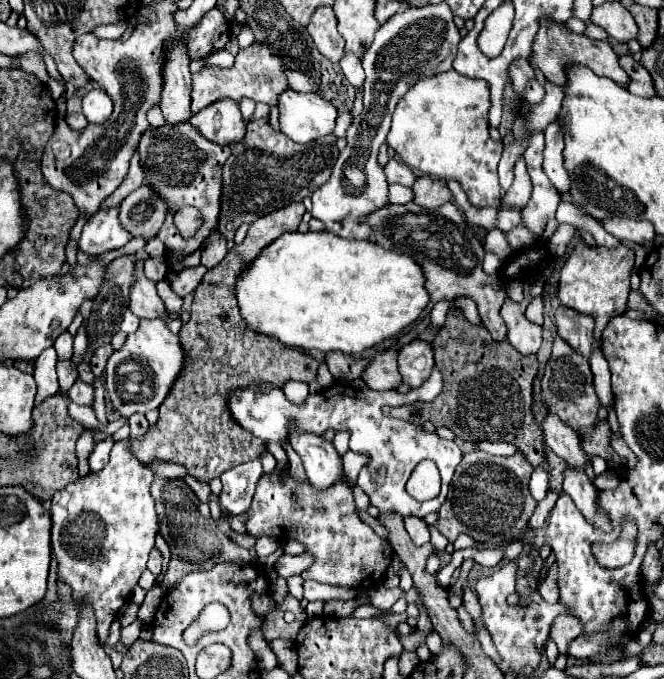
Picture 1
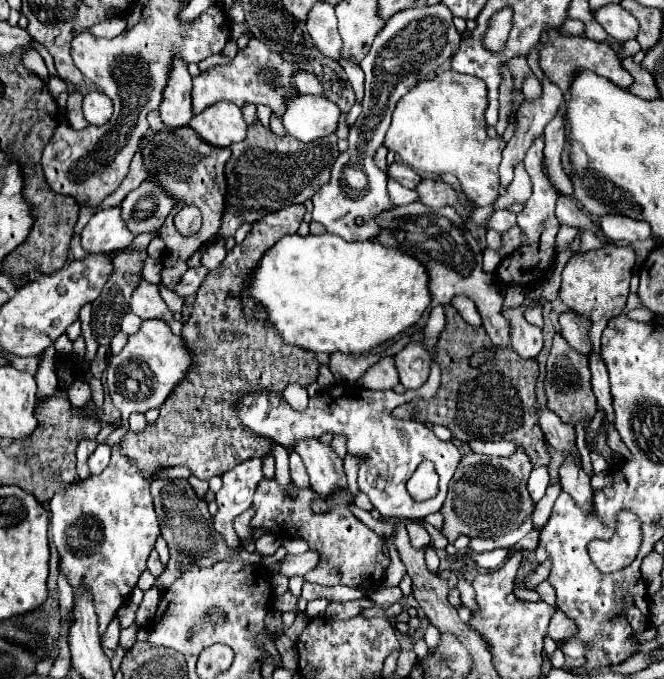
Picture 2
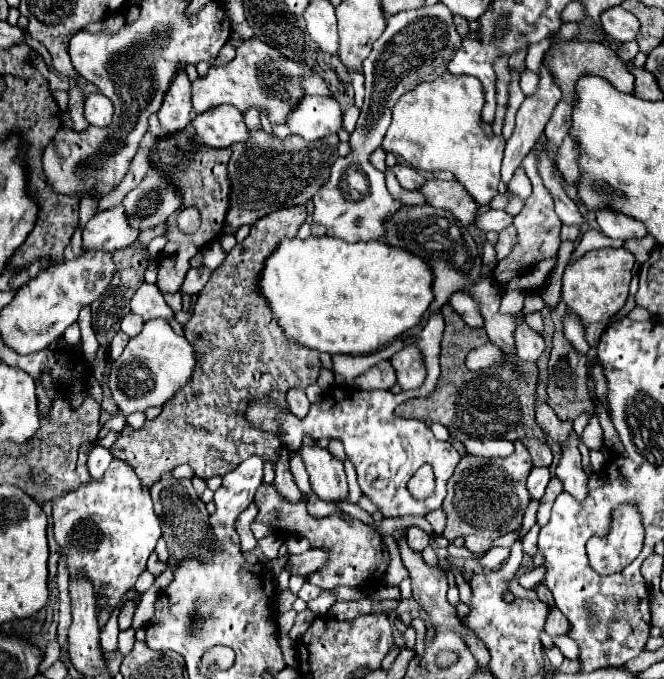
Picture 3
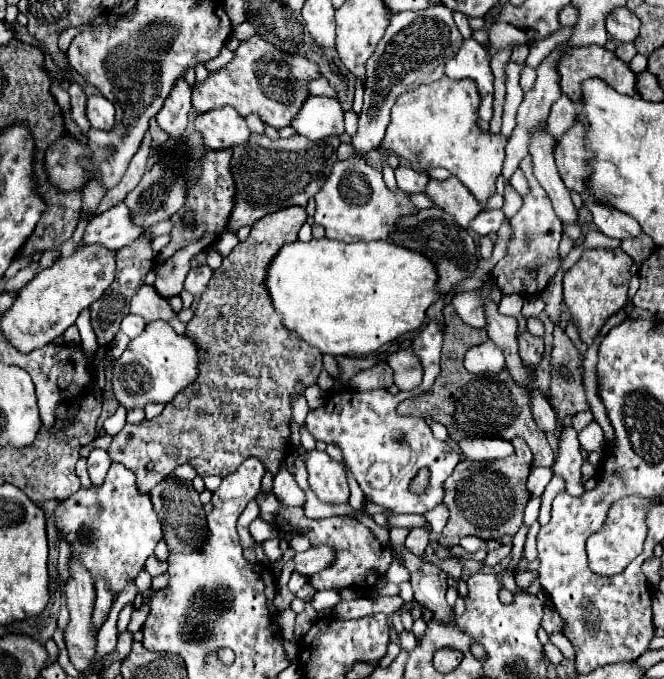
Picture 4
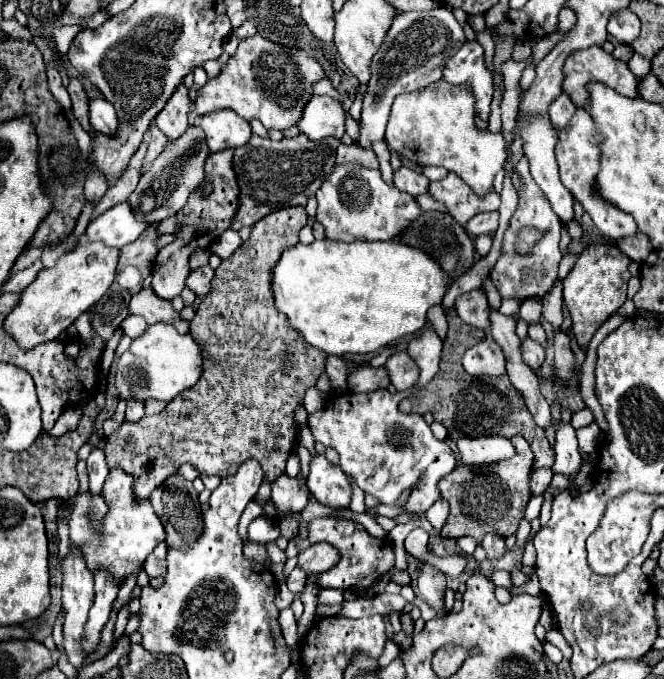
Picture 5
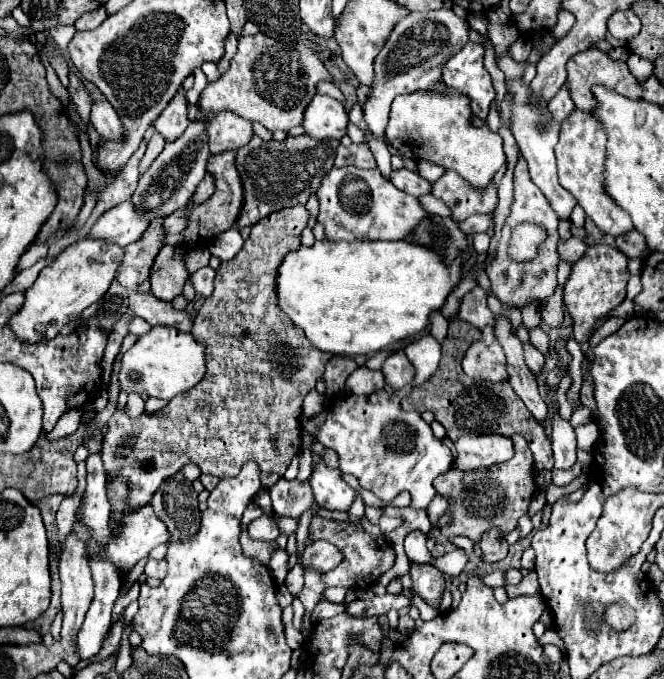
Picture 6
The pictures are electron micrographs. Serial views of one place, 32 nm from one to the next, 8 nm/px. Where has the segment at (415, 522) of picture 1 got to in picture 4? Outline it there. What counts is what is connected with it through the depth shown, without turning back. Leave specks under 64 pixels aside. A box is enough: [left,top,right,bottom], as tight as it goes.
[406,528,428,556]

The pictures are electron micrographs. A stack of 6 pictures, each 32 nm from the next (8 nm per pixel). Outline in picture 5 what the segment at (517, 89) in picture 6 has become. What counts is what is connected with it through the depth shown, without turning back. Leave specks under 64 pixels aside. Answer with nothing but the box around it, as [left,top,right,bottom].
[516,114,574,224]

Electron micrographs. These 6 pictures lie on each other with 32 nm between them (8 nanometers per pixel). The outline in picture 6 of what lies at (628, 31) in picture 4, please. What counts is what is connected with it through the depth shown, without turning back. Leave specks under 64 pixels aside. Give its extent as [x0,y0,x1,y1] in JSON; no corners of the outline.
[608,10,640,42]

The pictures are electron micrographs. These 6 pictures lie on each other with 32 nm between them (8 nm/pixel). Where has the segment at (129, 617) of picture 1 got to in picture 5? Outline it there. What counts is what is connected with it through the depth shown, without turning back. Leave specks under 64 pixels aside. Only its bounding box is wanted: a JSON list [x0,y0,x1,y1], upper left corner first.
[114,605,129,642]

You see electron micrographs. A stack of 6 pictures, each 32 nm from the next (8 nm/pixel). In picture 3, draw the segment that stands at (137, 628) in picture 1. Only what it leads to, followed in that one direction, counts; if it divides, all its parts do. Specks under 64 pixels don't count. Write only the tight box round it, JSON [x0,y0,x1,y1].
[118,628,136,654]

